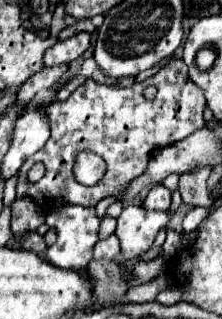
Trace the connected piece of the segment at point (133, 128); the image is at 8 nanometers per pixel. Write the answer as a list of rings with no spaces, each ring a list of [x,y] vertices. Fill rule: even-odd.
[[[180,58],[168,60],[156,74],[148,76],[146,78],[146,86],[144,86],[144,82],[132,84],[130,88],[102,86],[102,84],[96,84],[92,78],[88,78],[82,86],[78,86],[70,94],[68,100],[64,100],[64,102],[52,102],[50,108],[46,108],[48,120],[50,120],[50,128],[52,128],[50,140],[46,142],[46,146],[42,150],[38,150],[34,156],[30,156],[24,162],[24,166],[20,168],[20,178],[18,178],[18,184],[16,184],[18,196],[30,196],[42,208],[56,208],[56,206],[64,206],[64,204],[96,206],[102,198],[106,198],[106,196],[118,196],[122,190],[126,190],[128,184],[146,170],[150,152],[154,148],[164,148],[164,146],[170,146],[174,142],[180,142],[182,138],[190,136],[192,132],[196,132],[196,130],[200,130],[204,126],[202,112],[204,112],[206,100],[202,96],[202,90],[190,80],[188,68],[186,68],[186,64]],[[146,86],[156,86],[158,94],[156,94],[154,100],[146,100],[142,96],[142,92],[144,92]],[[80,152],[94,152],[94,154],[102,156],[104,162],[106,162],[106,174],[94,186],[80,184],[74,178],[74,174],[72,174],[72,166],[74,166],[76,156]],[[34,162],[42,162],[46,166],[44,178],[40,182],[36,182],[36,184],[28,182],[28,176],[26,176],[28,170],[34,166]]]

